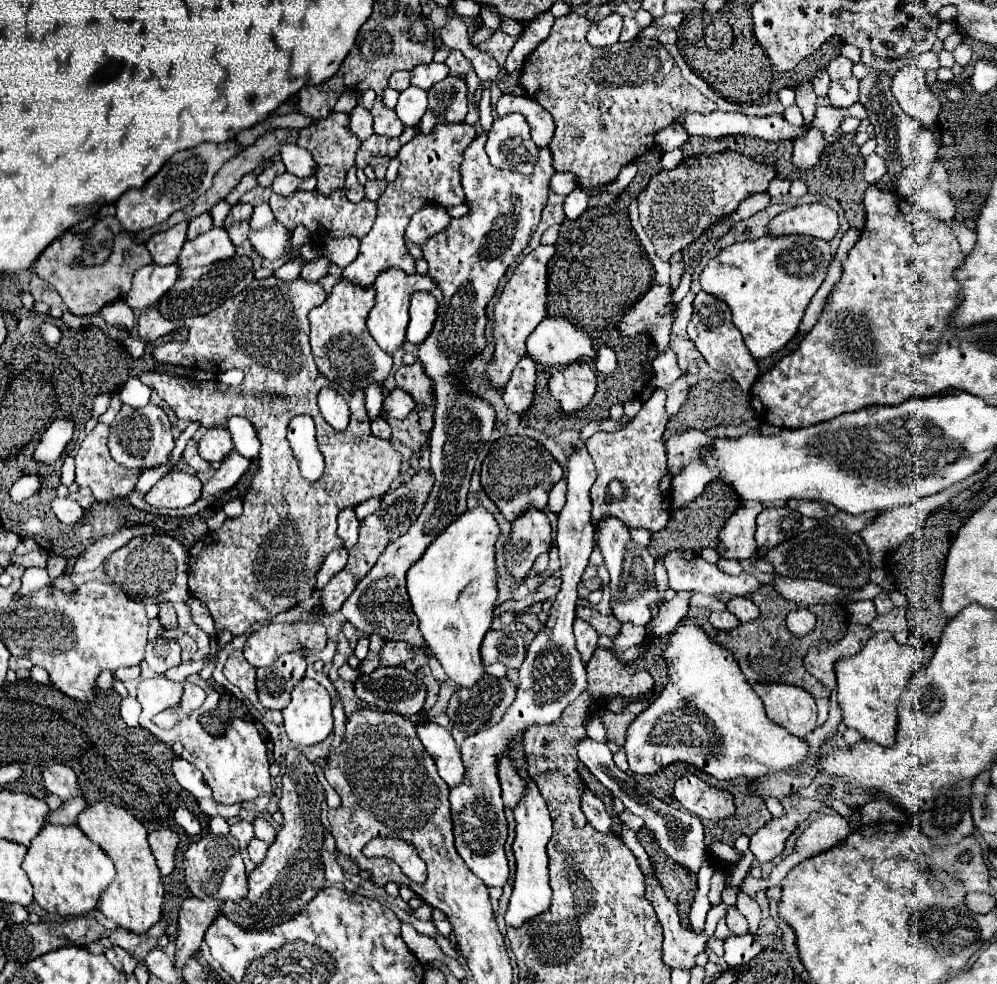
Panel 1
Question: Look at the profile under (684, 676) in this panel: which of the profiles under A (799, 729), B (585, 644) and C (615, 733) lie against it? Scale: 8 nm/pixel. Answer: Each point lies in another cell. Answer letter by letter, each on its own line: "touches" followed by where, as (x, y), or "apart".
A: touches (770, 718)
B: apart
C: touches (631, 722)

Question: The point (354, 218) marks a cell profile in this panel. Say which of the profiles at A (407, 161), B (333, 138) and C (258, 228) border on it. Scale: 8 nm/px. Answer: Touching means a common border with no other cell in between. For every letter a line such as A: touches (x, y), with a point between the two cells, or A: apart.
A: touches (374, 221)
B: touches (328, 194)
C: touches (277, 219)

